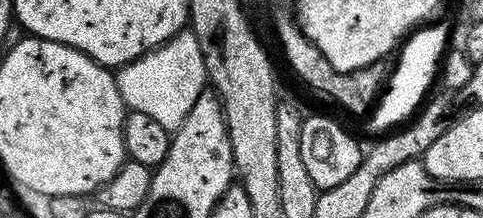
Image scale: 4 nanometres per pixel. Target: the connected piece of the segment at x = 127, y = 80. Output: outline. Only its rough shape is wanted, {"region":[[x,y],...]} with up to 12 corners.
{"region":[[188,30],[123,65],[125,109],[182,126],[206,91]]}

